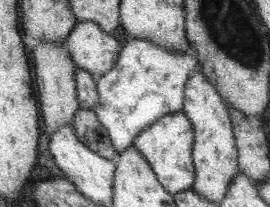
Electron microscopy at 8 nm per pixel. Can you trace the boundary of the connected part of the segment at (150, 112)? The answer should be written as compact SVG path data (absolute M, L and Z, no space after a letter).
M123 38L122 42L123 46L112 70L103 75L93 75L100 97L93 110L98 115L100 124L108 131L108 136L118 155L132 146L134 139L159 118L182 111L187 80L199 66L199 59L192 51L167 51L164 47L155 46L148 40L136 38Z

